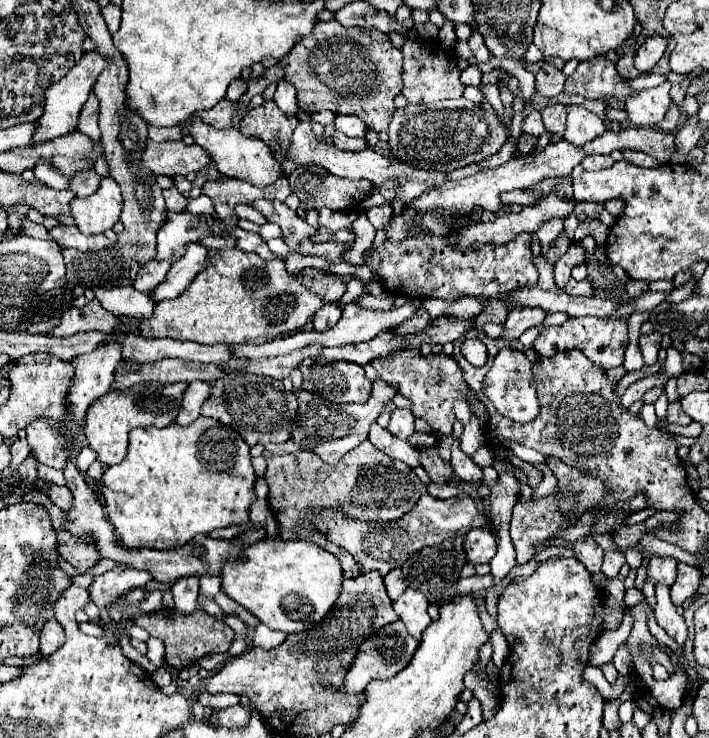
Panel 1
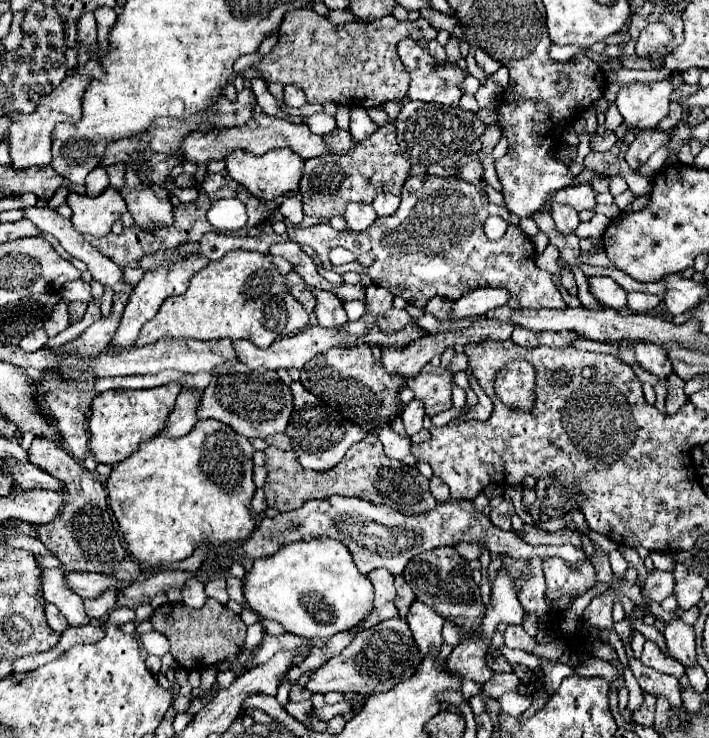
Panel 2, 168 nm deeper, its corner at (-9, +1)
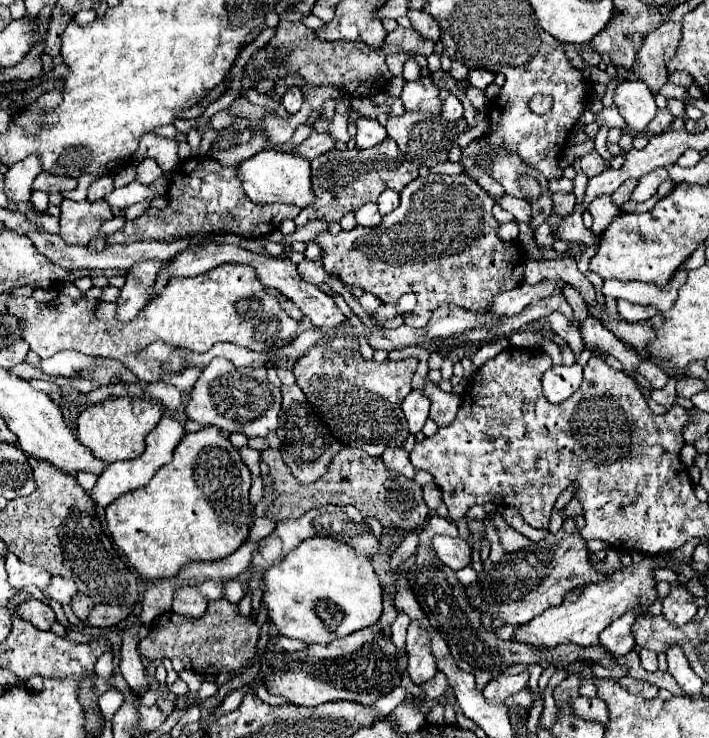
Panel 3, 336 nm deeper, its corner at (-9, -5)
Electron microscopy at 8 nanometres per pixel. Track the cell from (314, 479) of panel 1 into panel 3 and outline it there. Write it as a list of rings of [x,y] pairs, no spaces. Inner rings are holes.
[[[344,446],[330,462],[328,472],[324,478],[312,482],[312,484],[300,484],[288,470],[286,462],[280,456],[280,450],[264,450],[262,460],[270,468],[270,490],[276,490],[276,498],[270,508],[266,508],[266,518],[280,522],[286,518],[298,518],[304,512],[312,508],[320,508],[326,504],[352,504],[356,506],[364,516],[374,516],[382,522],[386,528],[398,528],[398,530],[416,530],[422,528],[428,520],[428,506],[422,498],[422,486],[414,480],[404,478],[402,474],[396,474],[388,470],[382,462],[382,458],[372,458],[360,448]]]

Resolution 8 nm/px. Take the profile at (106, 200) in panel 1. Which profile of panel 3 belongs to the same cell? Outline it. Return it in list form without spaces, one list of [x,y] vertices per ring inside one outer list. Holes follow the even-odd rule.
[[[62,200],[60,210],[60,236],[64,242],[78,246],[88,246],[88,242],[98,236],[102,222],[114,218],[112,206],[106,200]]]

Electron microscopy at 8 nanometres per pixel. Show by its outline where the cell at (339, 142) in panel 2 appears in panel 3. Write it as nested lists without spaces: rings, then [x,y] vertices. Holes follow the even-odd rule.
[[[312,132],[312,134],[298,146],[298,156],[306,158],[306,160],[314,160],[314,158],[318,158],[318,156],[322,156],[322,154],[334,150],[334,148],[336,148],[336,146],[334,146],[332,136]]]

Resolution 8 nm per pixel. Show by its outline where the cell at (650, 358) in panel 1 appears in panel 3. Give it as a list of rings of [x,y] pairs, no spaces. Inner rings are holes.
[[[642,360],[638,366],[638,372],[652,384],[652,388],[664,388],[668,382],[668,376],[660,366],[656,366],[652,360]]]

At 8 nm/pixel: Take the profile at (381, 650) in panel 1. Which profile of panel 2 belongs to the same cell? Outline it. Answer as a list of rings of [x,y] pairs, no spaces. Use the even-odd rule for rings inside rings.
[[[390,618],[368,630],[362,630],[354,636],[350,646],[346,646],[340,654],[326,660],[318,670],[310,674],[306,688],[310,692],[326,694],[326,692],[342,692],[342,694],[362,694],[370,696],[374,692],[388,692],[396,684],[408,680],[420,664],[420,654],[416,652],[416,644],[412,640],[412,632],[404,620]]]

